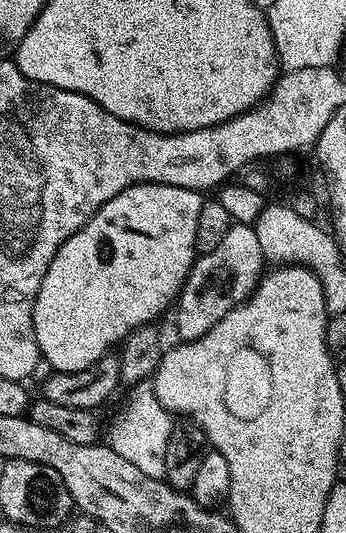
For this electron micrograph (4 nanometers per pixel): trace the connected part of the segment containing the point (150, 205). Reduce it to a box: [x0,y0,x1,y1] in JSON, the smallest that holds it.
[33,182,203,372]

